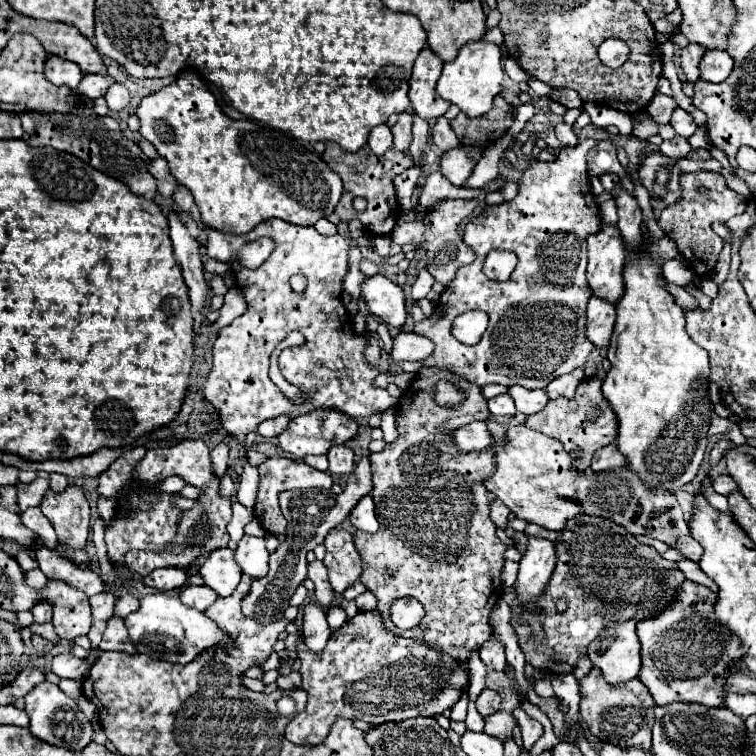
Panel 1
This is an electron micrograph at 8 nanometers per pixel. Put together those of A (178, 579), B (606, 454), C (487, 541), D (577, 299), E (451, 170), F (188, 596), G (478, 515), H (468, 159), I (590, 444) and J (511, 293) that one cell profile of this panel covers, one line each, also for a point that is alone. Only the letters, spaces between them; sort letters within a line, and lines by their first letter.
A
B
C G
D J
E H
F
I

